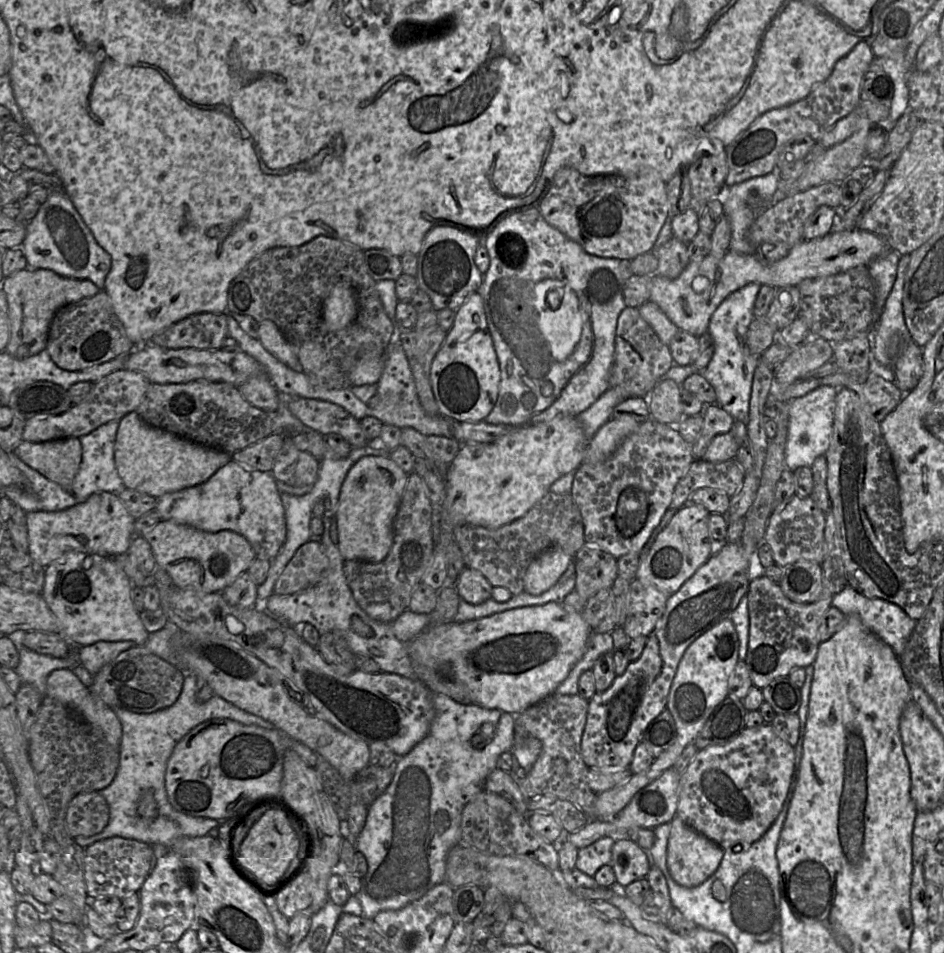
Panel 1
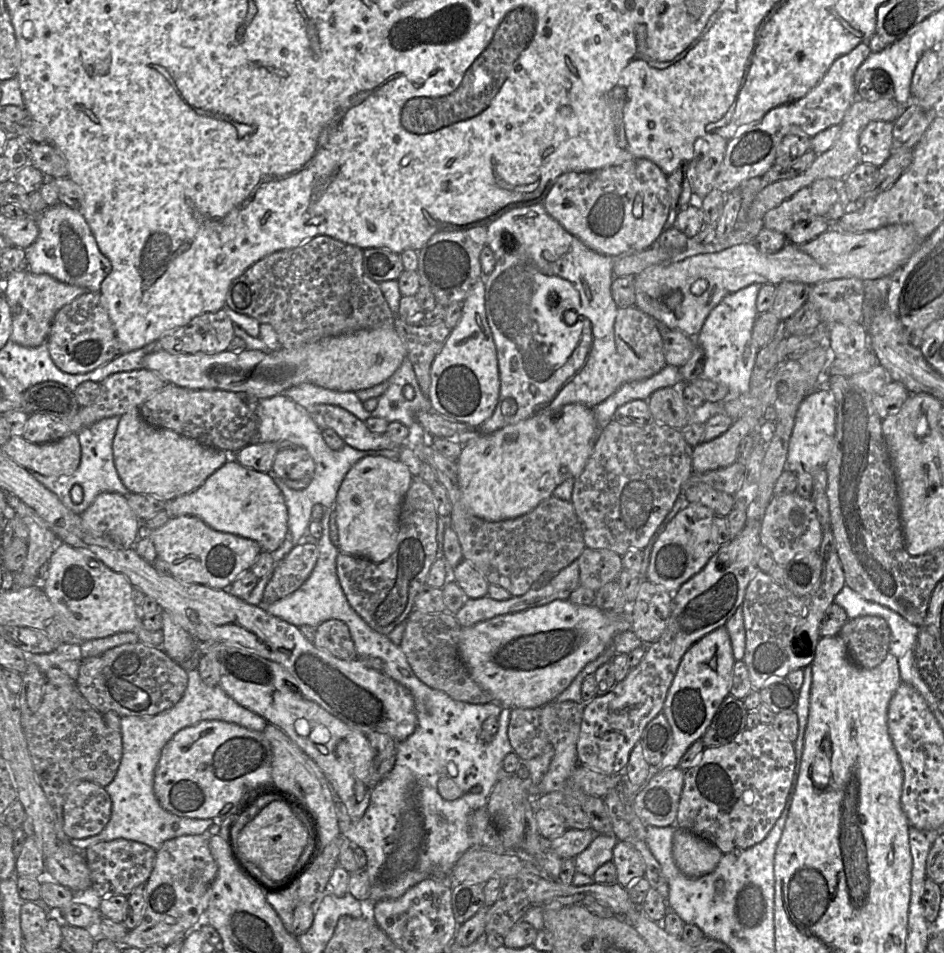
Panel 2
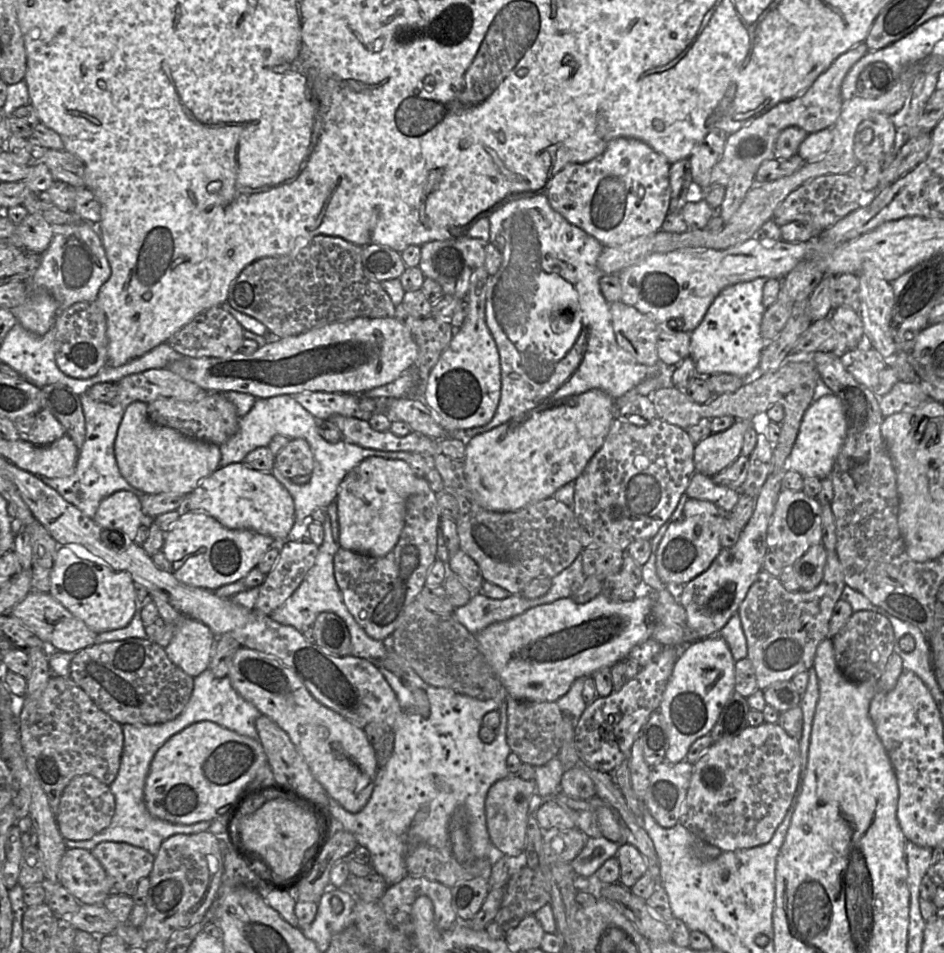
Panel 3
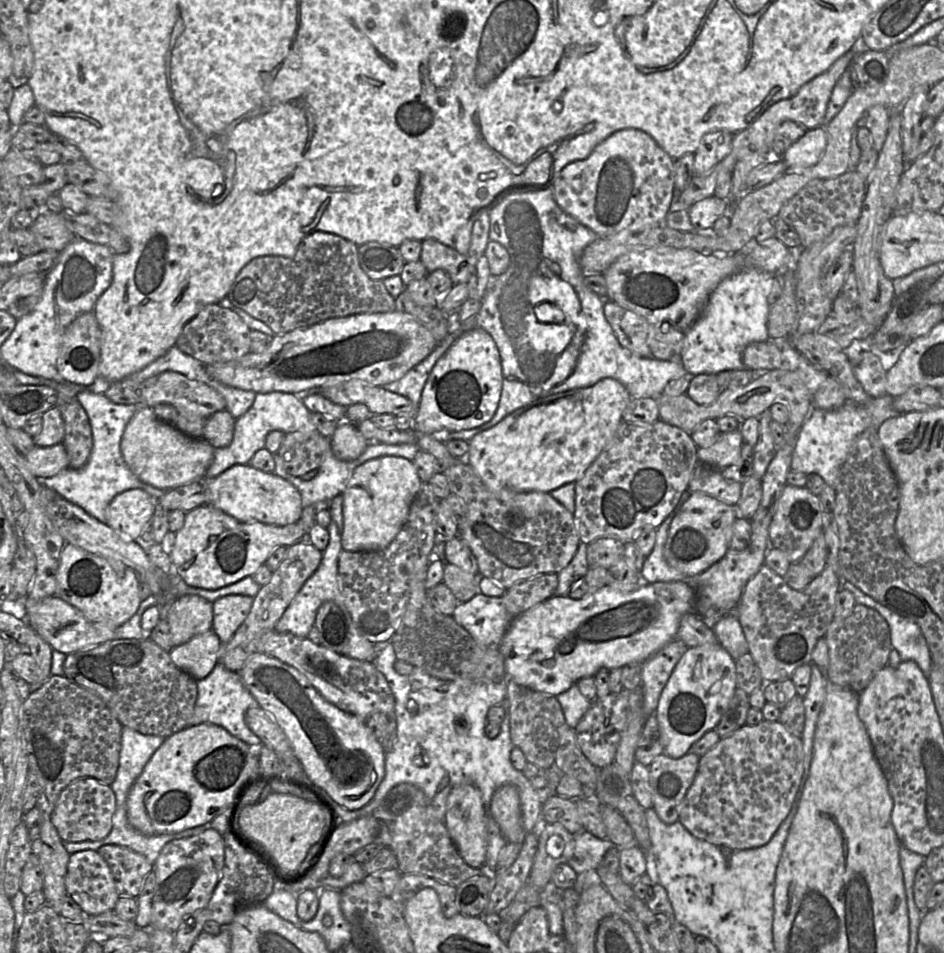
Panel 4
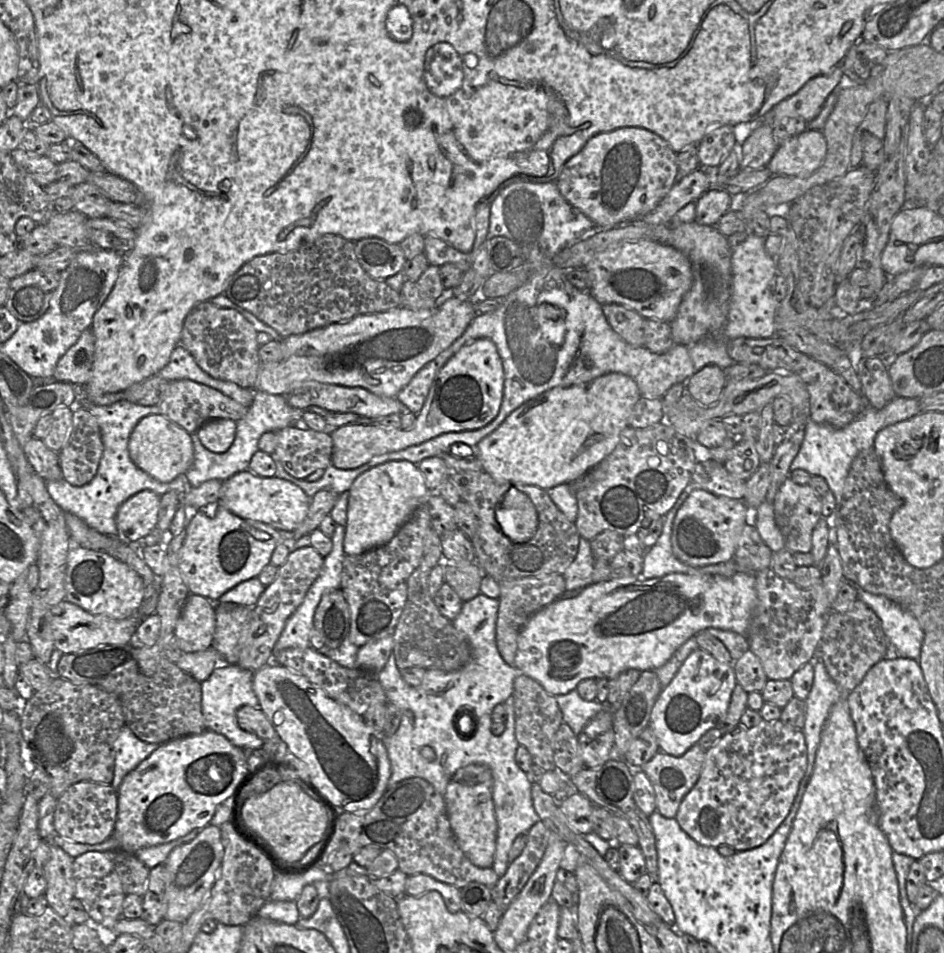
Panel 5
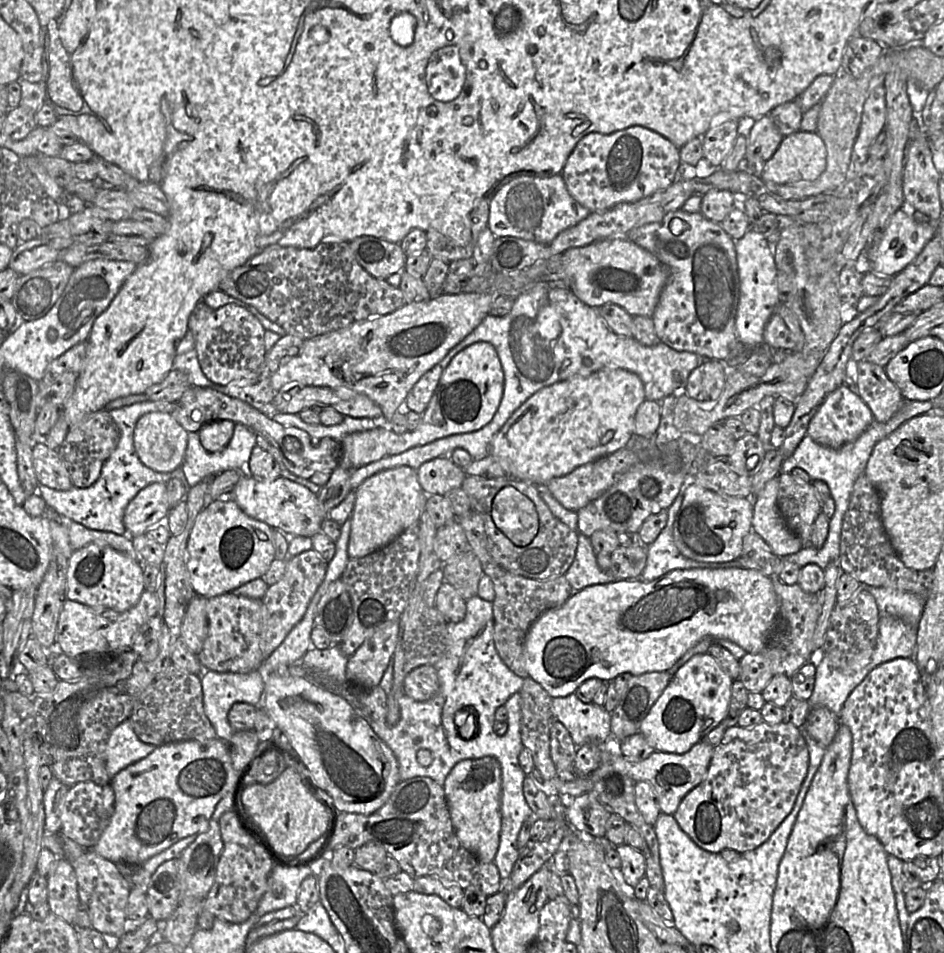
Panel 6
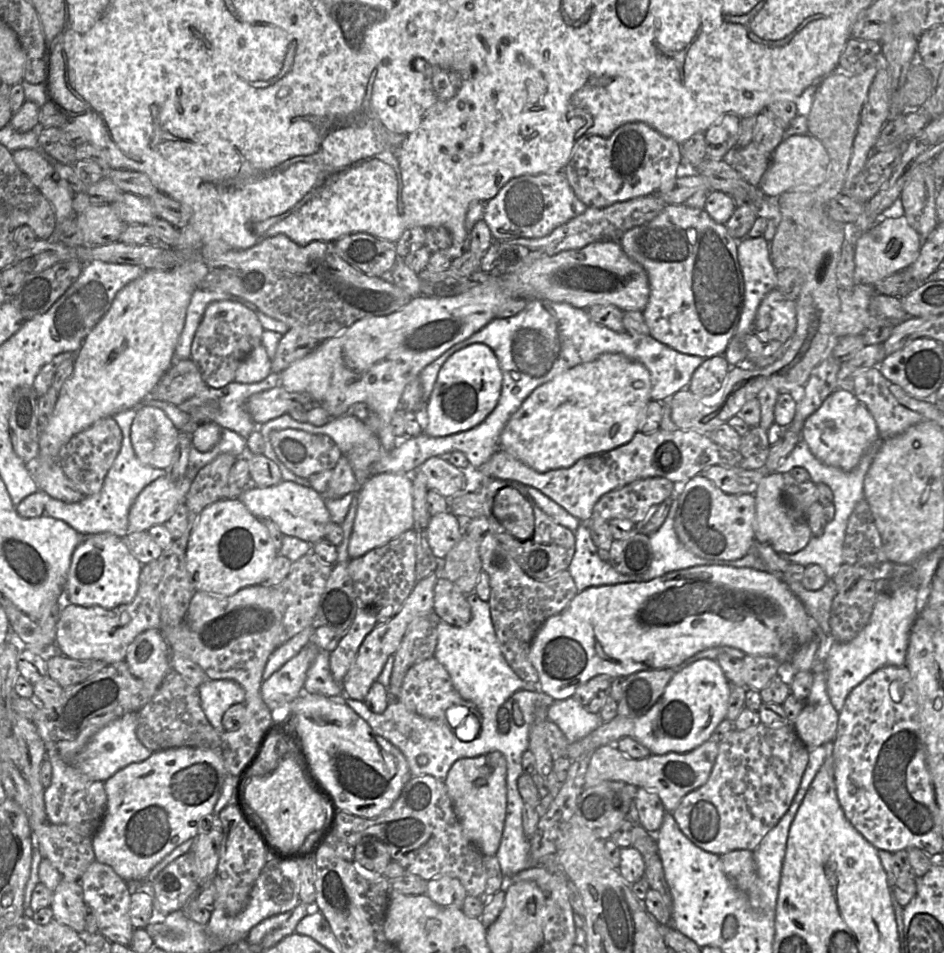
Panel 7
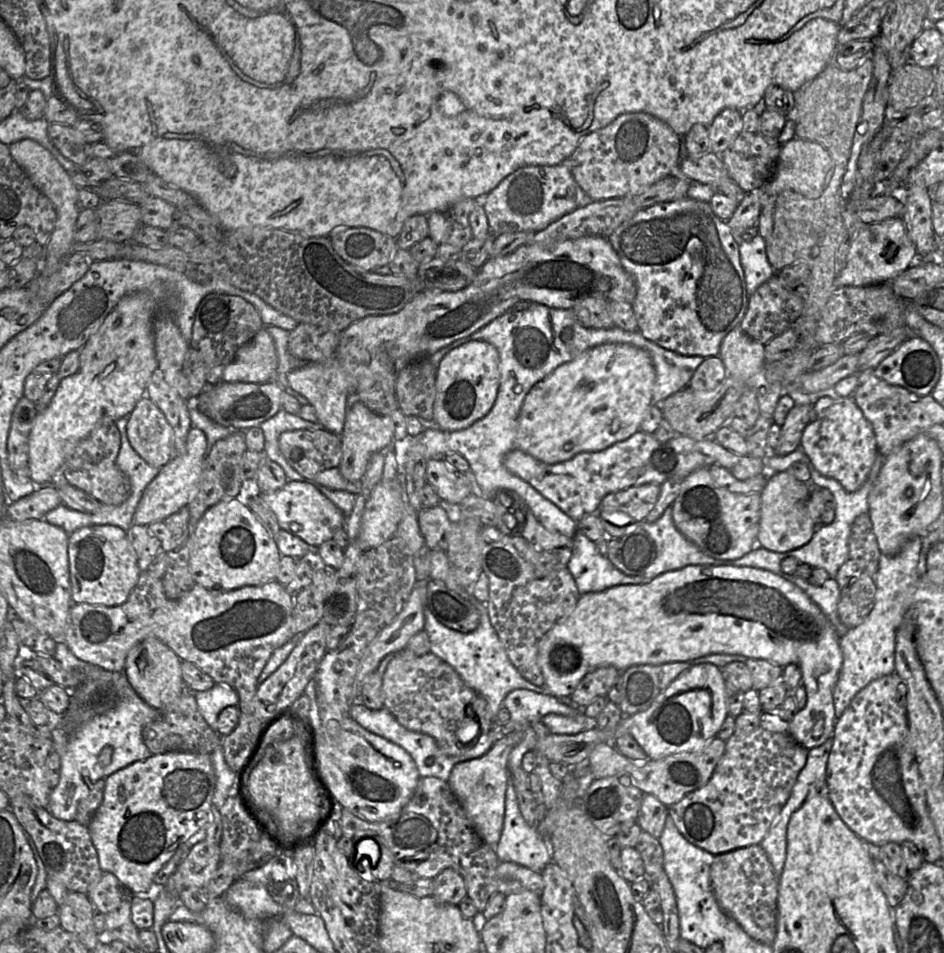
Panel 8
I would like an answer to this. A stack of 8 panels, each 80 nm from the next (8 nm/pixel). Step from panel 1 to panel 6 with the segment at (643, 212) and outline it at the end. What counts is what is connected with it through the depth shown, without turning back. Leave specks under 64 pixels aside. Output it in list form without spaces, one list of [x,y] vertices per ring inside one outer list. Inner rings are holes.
[[[632,126],[611,134],[597,132],[584,136],[569,155],[561,175],[571,196],[590,212],[602,212],[620,203],[633,203],[671,186],[682,171],[680,150],[659,133]]]

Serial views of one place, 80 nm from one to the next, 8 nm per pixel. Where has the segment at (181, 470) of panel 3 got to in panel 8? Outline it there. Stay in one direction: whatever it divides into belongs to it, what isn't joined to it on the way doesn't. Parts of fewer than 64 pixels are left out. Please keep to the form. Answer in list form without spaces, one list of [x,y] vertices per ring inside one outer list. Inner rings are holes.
[[[146,396],[128,416],[127,437],[150,466],[161,468],[174,457],[174,431],[164,413]]]

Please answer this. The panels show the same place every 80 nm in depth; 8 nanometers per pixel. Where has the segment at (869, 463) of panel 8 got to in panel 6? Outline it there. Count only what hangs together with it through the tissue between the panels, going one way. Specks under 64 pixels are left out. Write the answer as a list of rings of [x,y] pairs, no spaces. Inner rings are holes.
[[[843,383],[826,396],[809,422],[807,435],[820,445],[840,448],[856,440],[873,422],[874,416],[867,404]]]

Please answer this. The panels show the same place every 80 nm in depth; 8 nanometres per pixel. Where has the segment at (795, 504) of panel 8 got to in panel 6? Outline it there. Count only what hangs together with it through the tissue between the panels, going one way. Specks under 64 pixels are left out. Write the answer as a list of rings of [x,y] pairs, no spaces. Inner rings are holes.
[[[779,478],[769,480],[762,490],[753,496],[752,530],[755,531],[780,557],[797,553],[804,545],[800,538],[785,524],[777,505]]]

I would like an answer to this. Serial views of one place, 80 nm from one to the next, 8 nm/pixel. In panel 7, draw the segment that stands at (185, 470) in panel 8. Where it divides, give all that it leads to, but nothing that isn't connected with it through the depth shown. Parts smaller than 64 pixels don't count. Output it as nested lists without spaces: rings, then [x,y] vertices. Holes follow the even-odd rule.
[[[164,475],[147,485],[137,496],[128,513],[128,533],[148,531],[155,525],[164,524],[175,512],[176,508],[185,502],[192,481],[184,477],[174,481],[170,475]]]

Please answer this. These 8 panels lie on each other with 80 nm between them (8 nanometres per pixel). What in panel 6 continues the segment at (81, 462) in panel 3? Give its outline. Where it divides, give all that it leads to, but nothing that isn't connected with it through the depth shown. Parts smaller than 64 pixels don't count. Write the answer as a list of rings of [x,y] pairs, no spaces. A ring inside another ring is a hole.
[[[144,401],[109,411],[109,415],[119,429],[120,438],[116,449],[104,462],[99,478],[87,488],[72,487],[66,491],[54,490],[40,485],[38,493],[45,501],[48,509],[88,529],[127,535],[123,523],[124,511],[136,494],[152,483],[167,484],[171,478],[181,479],[181,466],[174,472],[161,473],[141,463],[133,445],[135,425],[138,419],[147,413],[164,412],[171,414],[177,407],[178,403],[176,402]]]

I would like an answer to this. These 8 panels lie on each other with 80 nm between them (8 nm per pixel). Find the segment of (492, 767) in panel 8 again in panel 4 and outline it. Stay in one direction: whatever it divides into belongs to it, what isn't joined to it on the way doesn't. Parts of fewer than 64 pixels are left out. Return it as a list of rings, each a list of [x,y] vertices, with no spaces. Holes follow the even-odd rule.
[[[473,784],[454,787],[447,799],[444,823],[463,860],[473,868],[482,868],[488,845],[487,817],[480,790]]]

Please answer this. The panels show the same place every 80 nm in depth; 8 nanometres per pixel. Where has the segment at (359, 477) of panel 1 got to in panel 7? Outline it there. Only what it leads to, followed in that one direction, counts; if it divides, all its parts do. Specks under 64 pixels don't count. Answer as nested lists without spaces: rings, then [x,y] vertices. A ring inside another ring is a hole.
[[[394,473],[371,475],[356,495],[358,495],[358,508],[348,545],[350,560],[387,544],[413,528],[412,479],[409,475]]]

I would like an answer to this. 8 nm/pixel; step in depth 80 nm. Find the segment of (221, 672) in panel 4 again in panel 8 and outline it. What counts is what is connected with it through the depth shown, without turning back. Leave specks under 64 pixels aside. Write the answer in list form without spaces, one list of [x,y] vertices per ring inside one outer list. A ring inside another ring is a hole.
[[[215,684],[207,691],[194,692],[198,709],[207,724],[216,731],[219,713],[228,706],[238,706],[239,696],[230,686]]]

